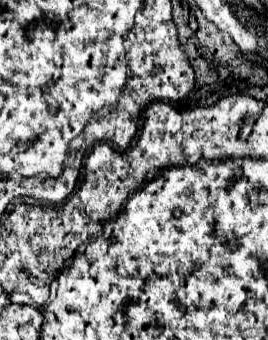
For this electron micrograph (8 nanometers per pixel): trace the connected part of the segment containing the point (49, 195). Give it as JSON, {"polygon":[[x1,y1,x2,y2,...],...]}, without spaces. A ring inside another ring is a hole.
{"polygon":[[65,168,57,178,47,177,46,180,25,178,23,180,23,193,32,198,38,198,42,202,62,202,68,198,76,188,76,182,80,176,76,168],[33,191,33,193,32,193]]}

